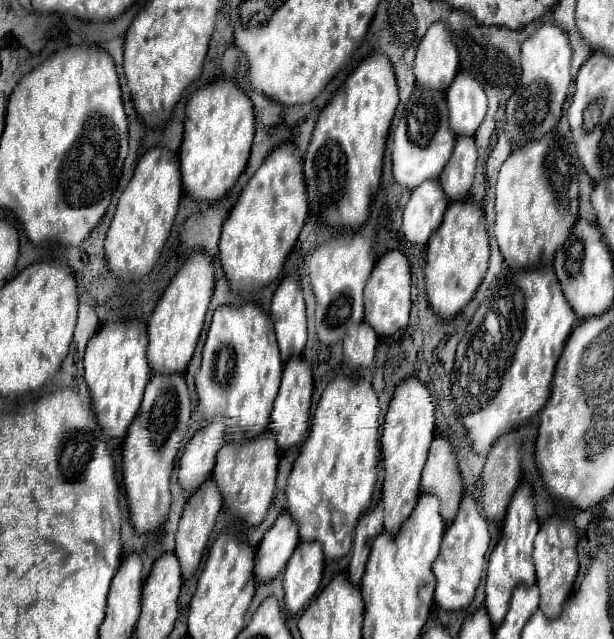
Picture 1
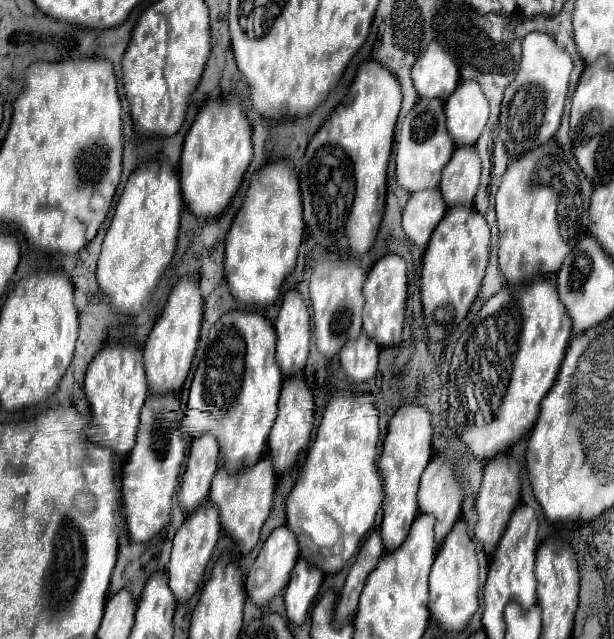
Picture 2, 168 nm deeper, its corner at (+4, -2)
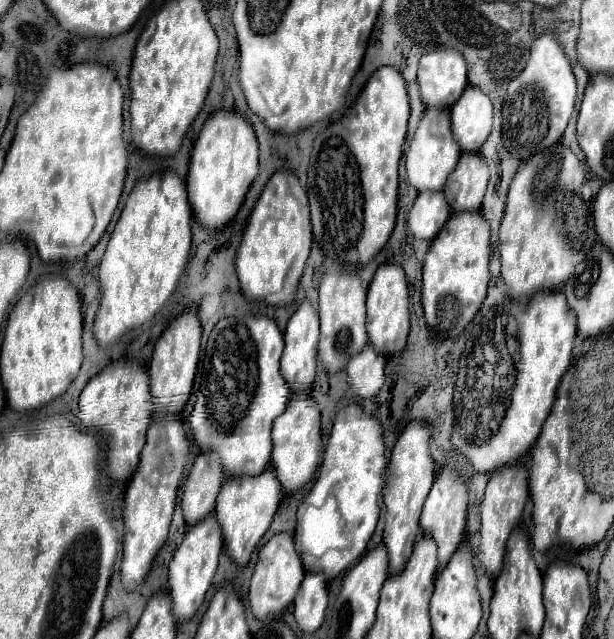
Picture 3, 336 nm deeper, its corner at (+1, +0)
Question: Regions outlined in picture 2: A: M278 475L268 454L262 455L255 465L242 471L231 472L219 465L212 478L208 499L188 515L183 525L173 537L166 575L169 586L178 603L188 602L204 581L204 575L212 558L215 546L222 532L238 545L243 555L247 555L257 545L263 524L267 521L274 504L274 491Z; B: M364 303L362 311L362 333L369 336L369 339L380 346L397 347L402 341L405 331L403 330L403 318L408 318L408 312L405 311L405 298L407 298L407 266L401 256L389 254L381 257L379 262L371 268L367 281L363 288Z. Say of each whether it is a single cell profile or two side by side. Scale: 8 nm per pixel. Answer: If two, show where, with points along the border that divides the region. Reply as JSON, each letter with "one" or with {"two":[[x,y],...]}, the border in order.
{"A":{"two":[[209,498],[217,510],[219,524],[223,531]]},"B":"one"}

